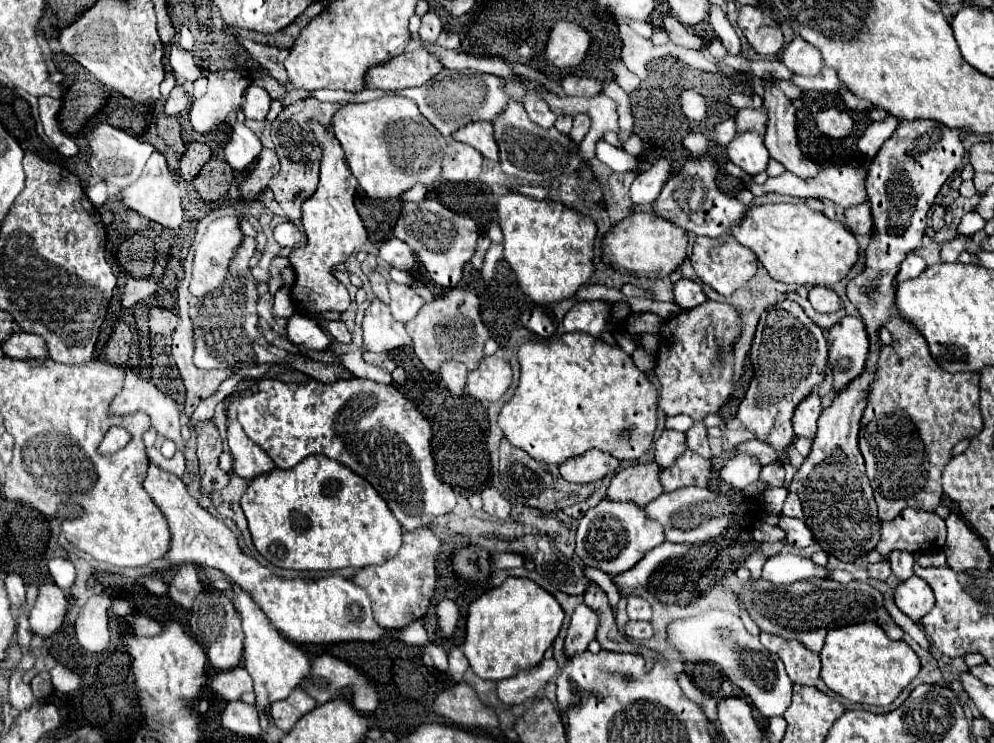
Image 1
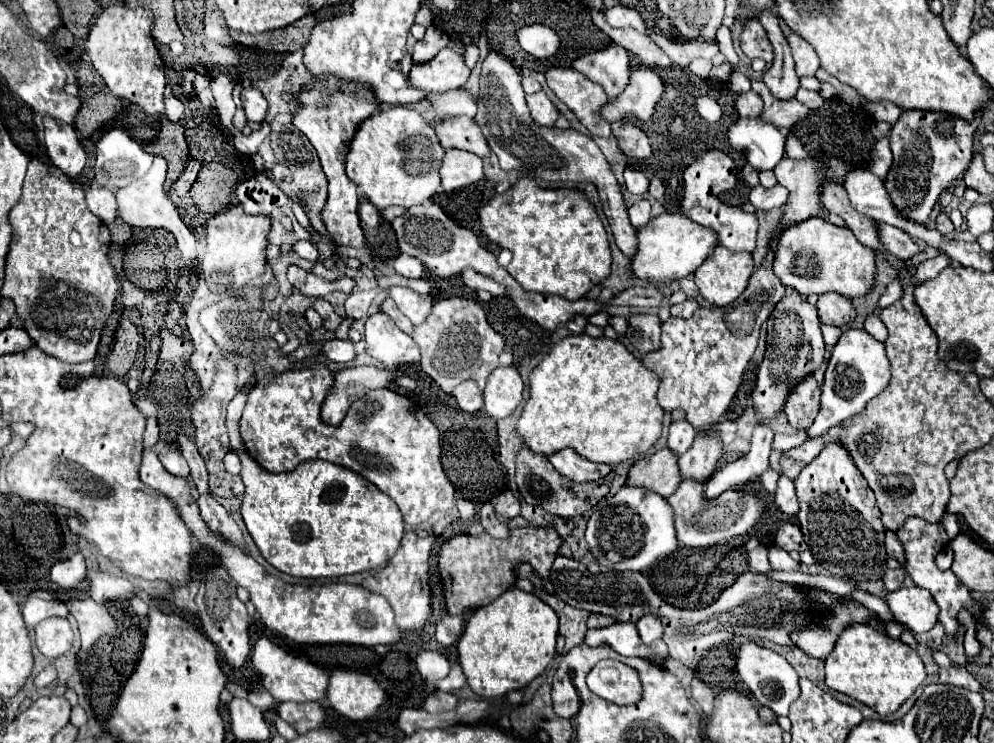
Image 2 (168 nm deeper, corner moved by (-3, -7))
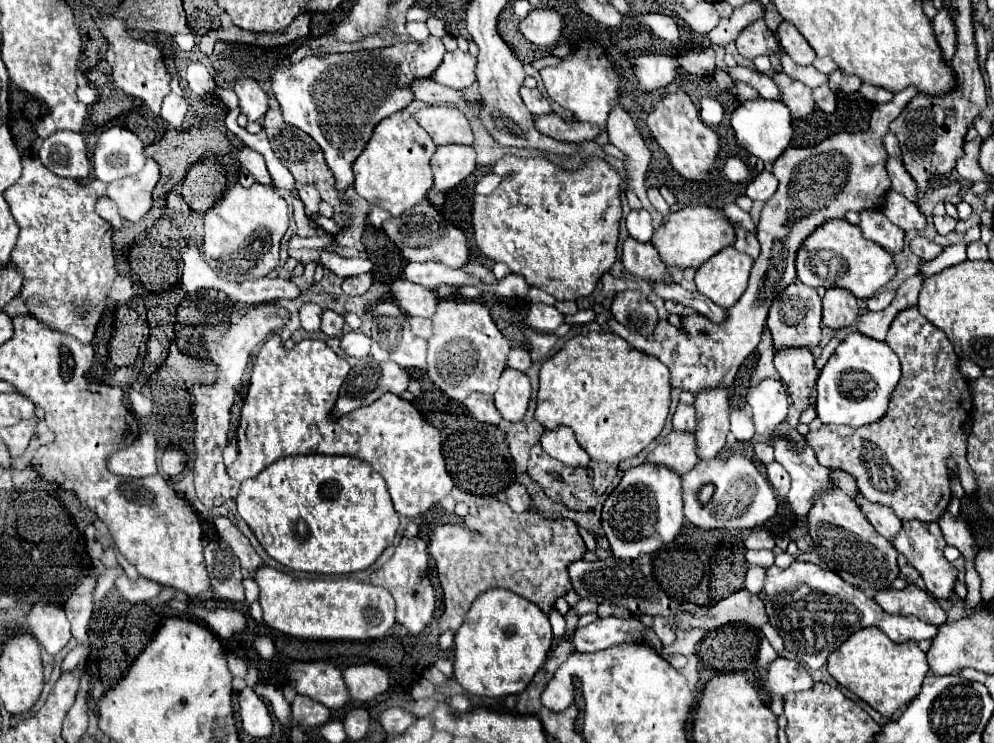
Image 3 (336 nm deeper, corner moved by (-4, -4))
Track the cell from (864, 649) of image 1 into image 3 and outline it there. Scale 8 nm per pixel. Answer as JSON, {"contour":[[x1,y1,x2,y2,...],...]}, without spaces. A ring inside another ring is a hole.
{"contour":[[877,627,855,631,847,641,841,643,827,659,829,675,859,699,867,701,875,711,891,717,897,709,909,703,921,689,923,677,929,671,925,653,917,647,917,641,905,641,895,645]]}

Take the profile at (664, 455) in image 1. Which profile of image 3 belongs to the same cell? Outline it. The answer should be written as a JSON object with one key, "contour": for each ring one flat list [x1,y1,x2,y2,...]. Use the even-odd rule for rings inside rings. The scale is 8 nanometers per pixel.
{"contour":[[681,405,677,407,673,415,673,431,693,433,695,431,695,407,693,405]]}

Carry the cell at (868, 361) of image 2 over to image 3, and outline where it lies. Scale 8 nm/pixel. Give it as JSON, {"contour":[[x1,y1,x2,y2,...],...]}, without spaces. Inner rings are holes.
{"contour":[[859,331,849,333,819,375,815,401,817,417,821,423,841,423,851,427,875,423,875,419,881,419,883,411,887,411,891,391,895,389,899,377,899,359,885,341,871,339]]}

